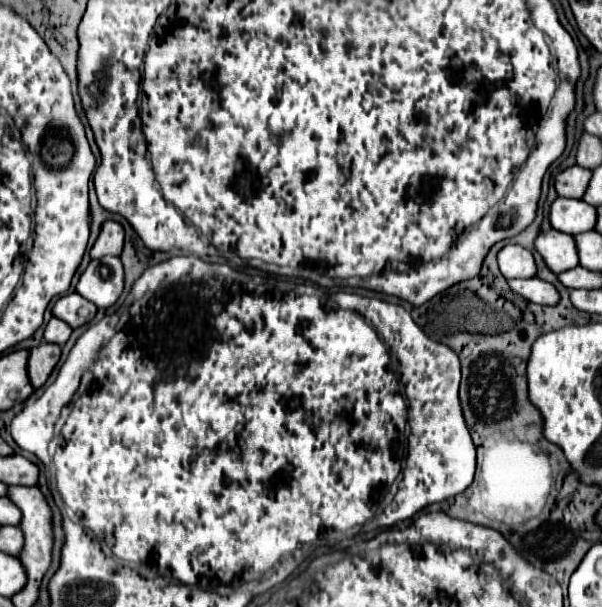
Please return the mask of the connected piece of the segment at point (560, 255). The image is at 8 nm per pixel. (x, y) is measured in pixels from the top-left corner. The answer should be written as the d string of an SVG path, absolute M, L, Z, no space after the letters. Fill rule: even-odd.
M549 230L545 234L539 234L539 238L535 240L535 248L555 274L579 266L579 252L571 234Z

